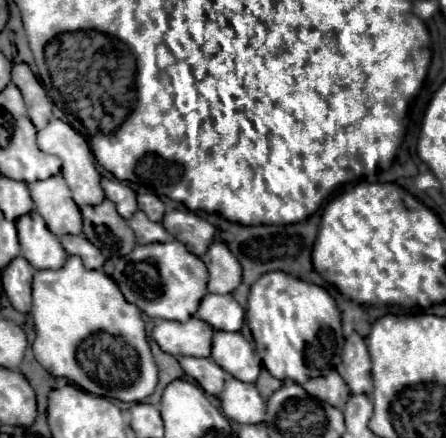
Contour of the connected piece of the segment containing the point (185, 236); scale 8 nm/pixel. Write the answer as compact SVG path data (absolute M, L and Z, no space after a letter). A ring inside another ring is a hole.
M170 211L164 215L162 225L174 239L188 245L188 251L196 253L198 257L208 251L216 231L206 219L190 211Z

